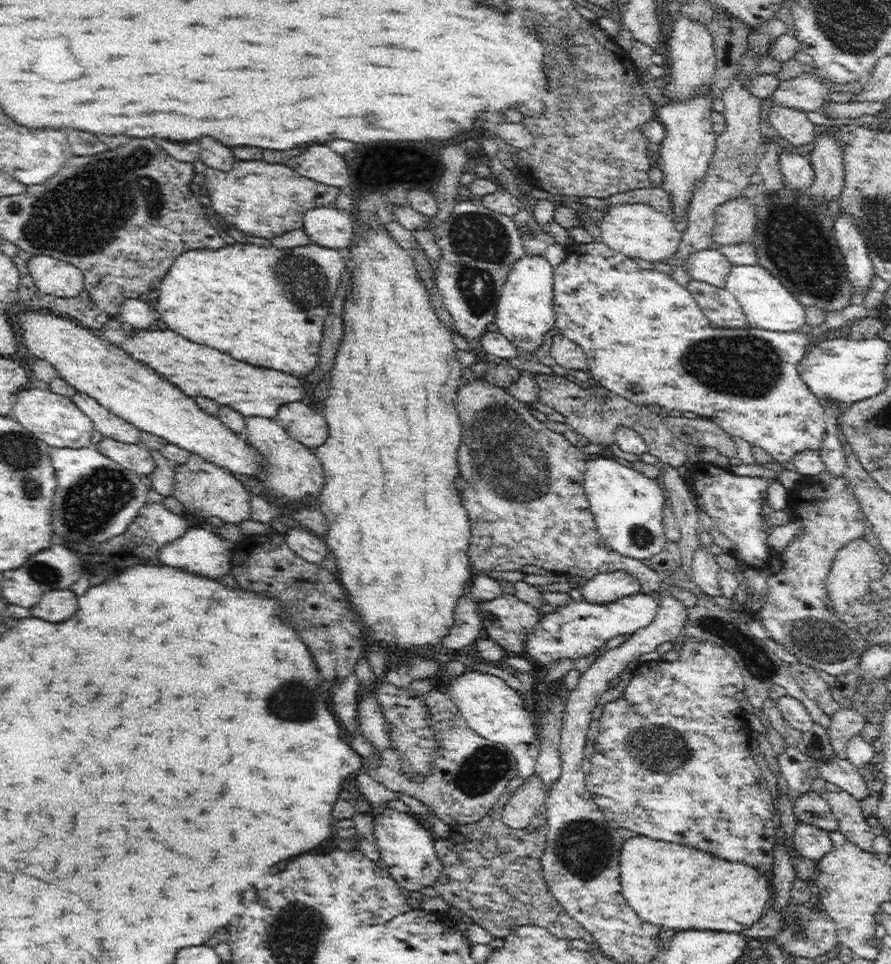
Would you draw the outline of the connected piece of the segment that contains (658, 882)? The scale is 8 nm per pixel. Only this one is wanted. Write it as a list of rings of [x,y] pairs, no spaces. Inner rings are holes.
[[[640,834],[624,841],[620,860],[622,892],[642,920],[678,930],[690,926],[734,933],[750,928],[762,918],[764,910],[770,909],[774,898],[770,872],[744,860],[730,860],[676,842]]]

